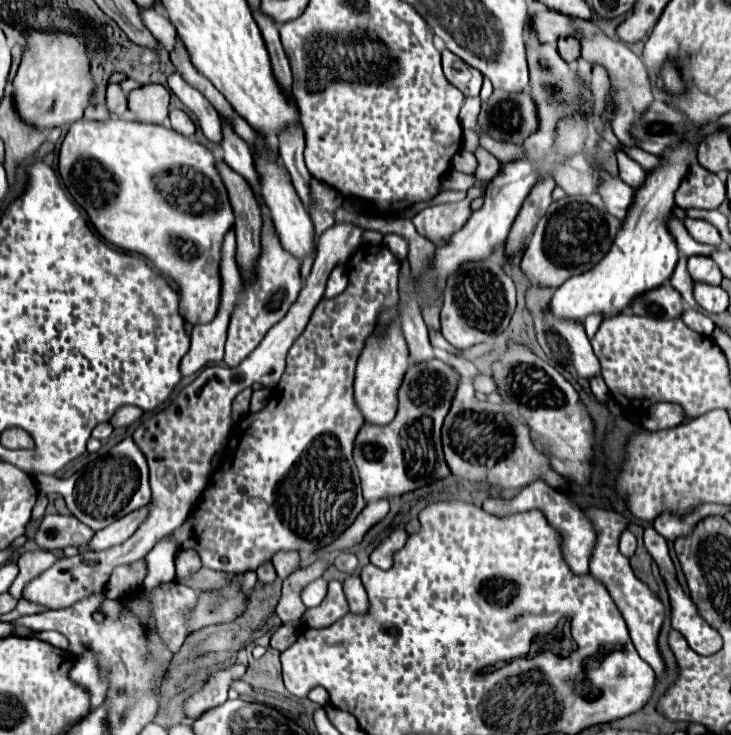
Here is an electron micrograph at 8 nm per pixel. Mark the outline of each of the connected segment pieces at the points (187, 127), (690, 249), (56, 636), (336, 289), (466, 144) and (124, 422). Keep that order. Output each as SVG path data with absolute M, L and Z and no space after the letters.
M171 110L169 118L171 118L173 130L177 130L177 132L181 132L185 136L195 134L195 124L193 124L193 120L183 110Z
M673 218L669 222L669 228L671 228L671 234L675 236L677 240L677 246L679 246L679 252L683 256L709 256L715 248L713 246L705 246L705 244L697 244L689 232L683 228L683 222L679 218Z
M37 632L37 634L35 634L35 638L43 640L43 642L49 642L51 646L61 648L61 650L67 650L67 646L69 646L67 638L65 638L63 634L59 634L59 632Z
M339 266L339 268L333 268L333 272L329 274L329 280L327 280L325 296L327 296L327 298L339 296L345 288L347 288L347 274L345 274L345 270L343 270L341 266Z
M465 130L463 132L463 148L467 152L475 152L479 148L479 132L475 130Z
M121 406L115 416L111 418L111 426L113 428L121 428L121 426L129 426L135 420L139 420L143 416L143 410L137 406Z

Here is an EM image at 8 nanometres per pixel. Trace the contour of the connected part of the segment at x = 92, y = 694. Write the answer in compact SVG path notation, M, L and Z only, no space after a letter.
M83 654L81 658L77 658L75 666L69 672L69 678L87 690L91 704L89 712L95 712L103 704L103 688L107 688L107 684L99 680L99 668L95 668L95 656Z

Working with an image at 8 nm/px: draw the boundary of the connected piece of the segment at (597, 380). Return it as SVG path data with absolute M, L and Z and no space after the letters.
M595 376L595 378L591 378L589 382L591 382L591 390L593 390L593 394L595 394L599 400L607 400L609 390L607 390L603 378L601 378L601 376Z

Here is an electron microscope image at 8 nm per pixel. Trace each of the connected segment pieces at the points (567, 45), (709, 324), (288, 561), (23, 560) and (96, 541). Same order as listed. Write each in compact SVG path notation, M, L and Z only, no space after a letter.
M573 36L559 40L559 56L561 56L567 64L575 62L575 60L581 56L581 52L579 52L579 40L575 40Z
M685 308L685 310L683 310L681 320L683 320L691 330L695 330L695 332L699 332L699 334L703 334L703 336L711 336L713 326L715 326L713 320L711 320L707 314L697 312L697 310L691 310L691 308Z
M289 550L289 552L277 552L273 556L273 566L277 570L277 576L283 580L287 574L291 574L293 570L297 570L297 562L299 562L299 552Z
M35 550L21 554L19 560L17 560L17 564L19 564L19 576L13 582L13 588L9 590L9 594L15 596L15 598L21 598L21 592L23 592L25 584L31 578L39 576L41 572L45 572L55 560L57 560L57 556L53 552L47 552L47 550Z
M143 506L143 508L123 516L121 520L115 520L107 528L95 532L95 536L89 542L91 550L107 550L111 546L125 542L141 526L141 522L147 518L147 512L149 512L149 506Z

